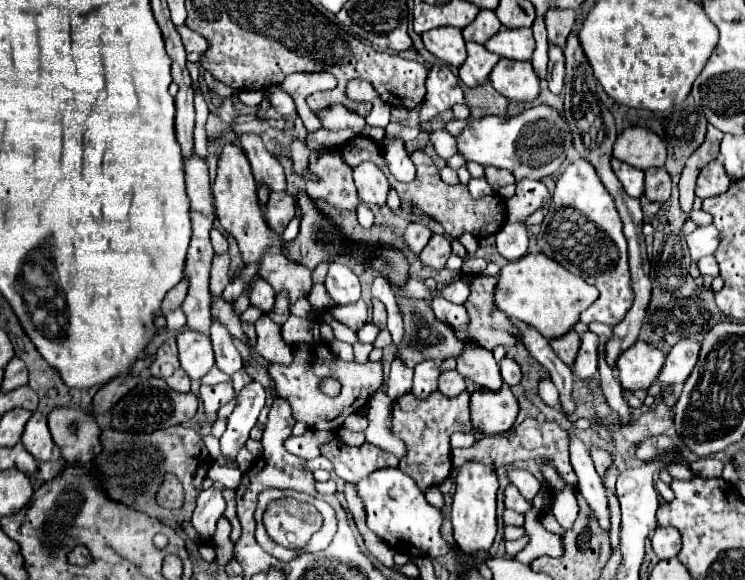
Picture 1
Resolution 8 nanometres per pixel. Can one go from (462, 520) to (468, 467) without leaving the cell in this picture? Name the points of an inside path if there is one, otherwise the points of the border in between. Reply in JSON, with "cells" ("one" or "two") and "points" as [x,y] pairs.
{"cells":"one","points":[[465,482]]}

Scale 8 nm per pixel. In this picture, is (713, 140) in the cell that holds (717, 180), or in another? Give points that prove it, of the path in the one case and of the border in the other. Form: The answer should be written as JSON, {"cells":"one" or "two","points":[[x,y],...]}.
{"cells":"two","points":[[696,196],[696,181],[699,177],[699,174],[701,173],[701,170],[707,164],[710,164],[711,162],[714,162],[715,160],[719,159]]}

